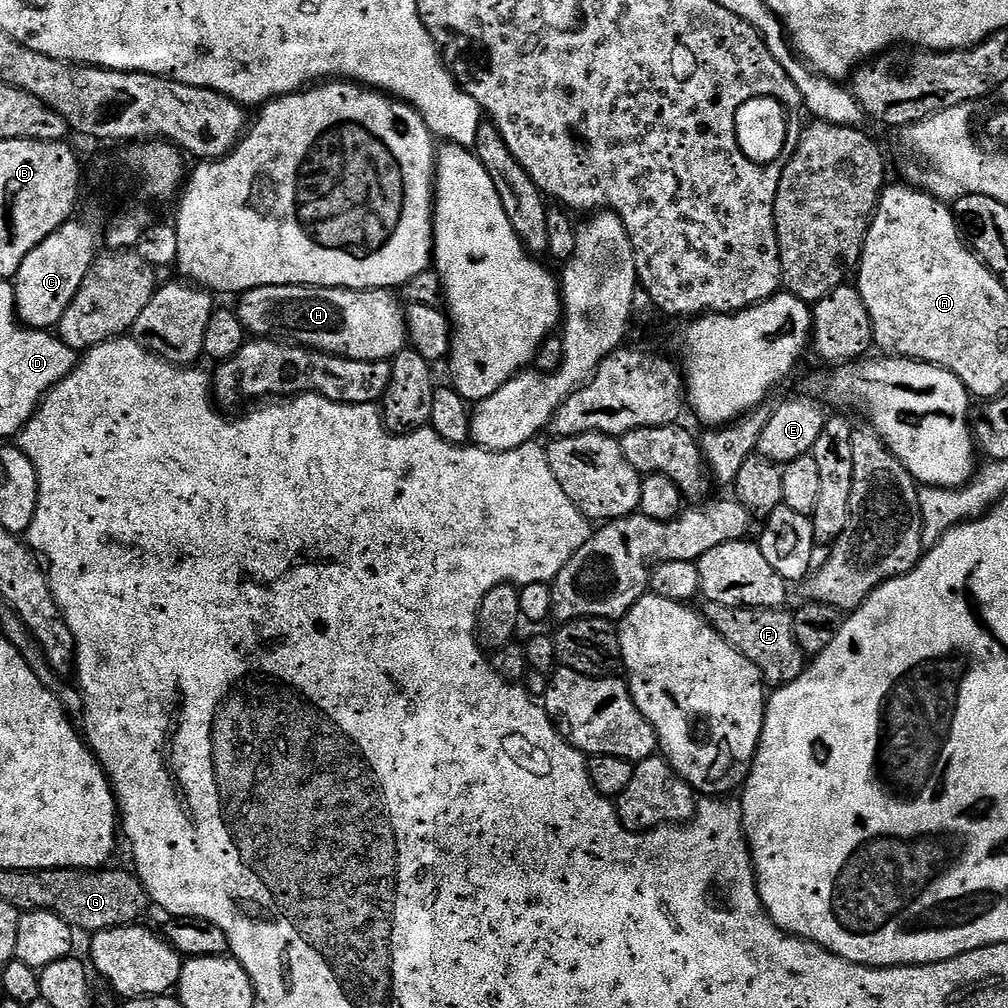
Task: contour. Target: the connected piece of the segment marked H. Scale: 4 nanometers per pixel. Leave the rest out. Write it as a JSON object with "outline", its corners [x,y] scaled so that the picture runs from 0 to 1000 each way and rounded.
{"outline":[[[303,282],[256,284],[237,295],[232,302],[234,314],[251,334],[285,337],[302,345],[314,345],[332,353],[352,357],[388,358],[405,340],[405,315],[402,303],[392,289],[383,286],[309,286]]]}

